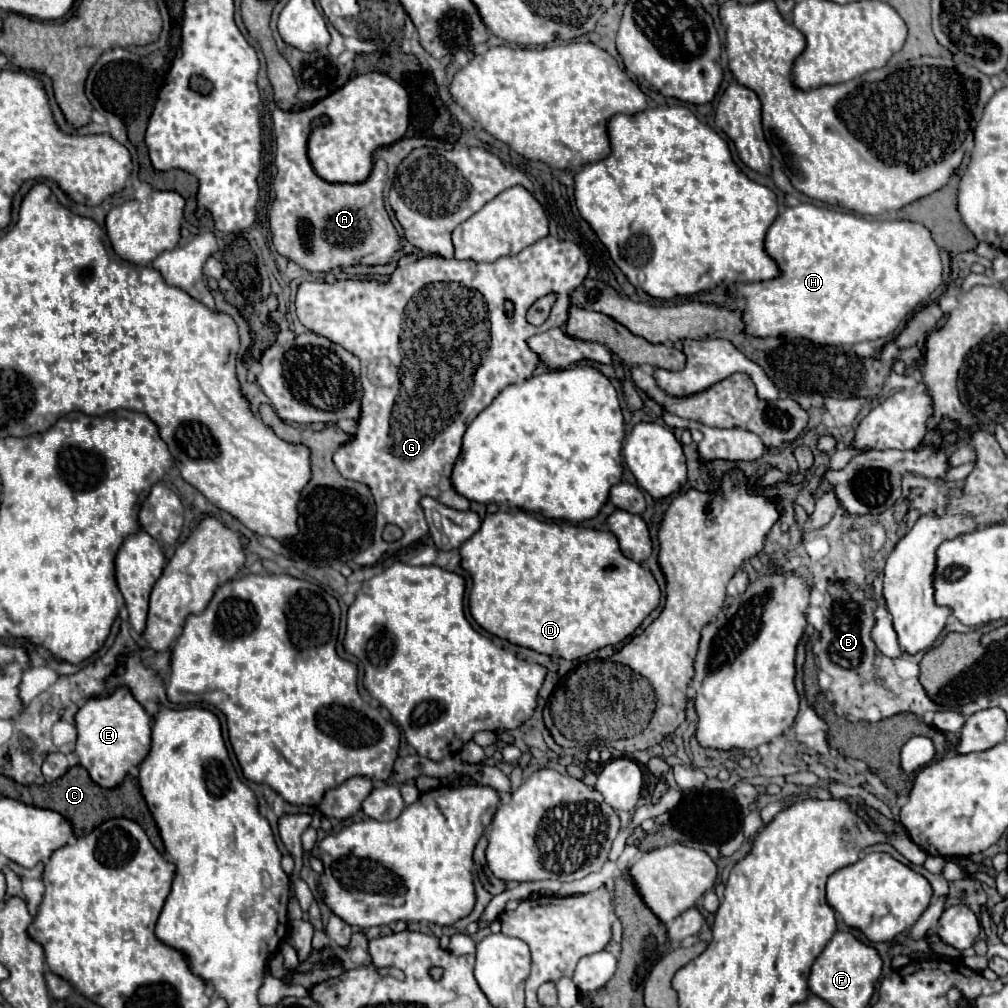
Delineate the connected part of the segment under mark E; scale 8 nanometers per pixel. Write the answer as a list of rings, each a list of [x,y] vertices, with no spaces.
[[[128,688],[116,690],[112,696],[106,700],[88,700],[76,714],[76,730],[78,730],[78,740],[76,740],[76,756],[80,764],[88,770],[90,778],[104,788],[118,786],[130,768],[138,766],[150,752],[150,716],[148,712],[136,702],[136,698],[130,694]]]

